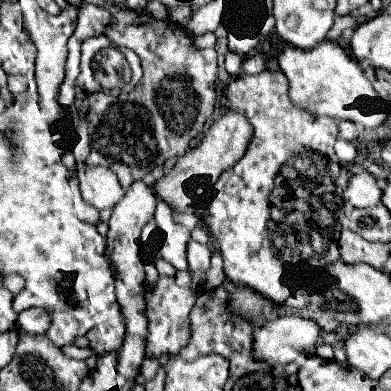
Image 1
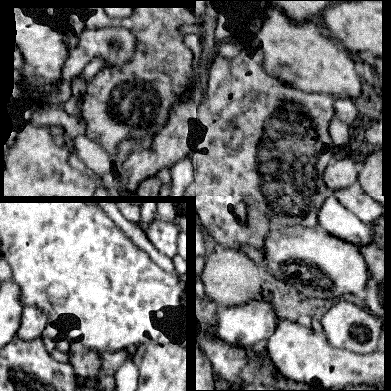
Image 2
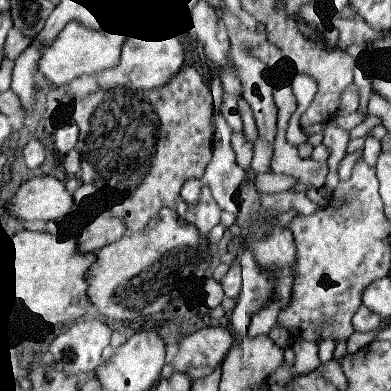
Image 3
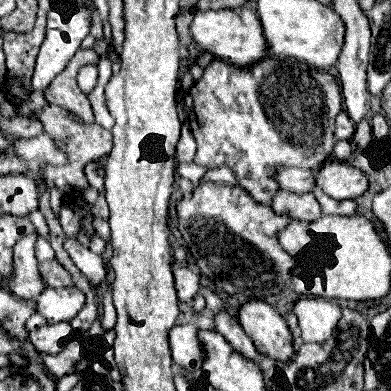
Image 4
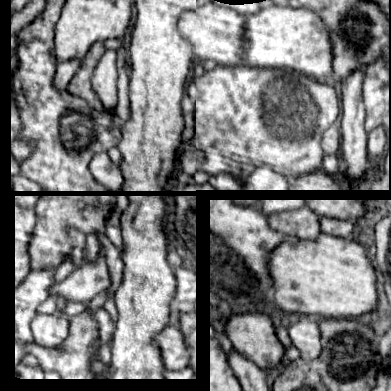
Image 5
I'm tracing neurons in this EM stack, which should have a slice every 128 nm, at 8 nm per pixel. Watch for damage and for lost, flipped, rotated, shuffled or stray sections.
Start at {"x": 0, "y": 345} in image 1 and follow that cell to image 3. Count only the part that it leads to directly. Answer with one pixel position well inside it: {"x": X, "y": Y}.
{"x": 383, "y": 295}

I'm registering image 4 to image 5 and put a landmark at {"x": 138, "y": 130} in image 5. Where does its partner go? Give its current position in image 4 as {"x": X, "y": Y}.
{"x": 128, "y": 128}

